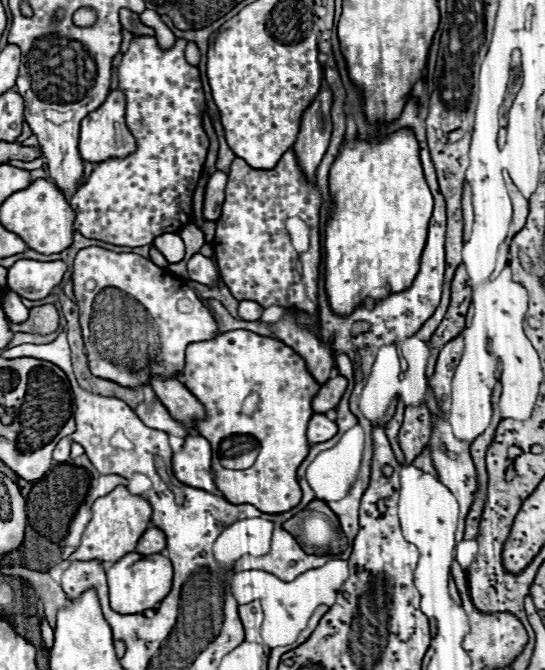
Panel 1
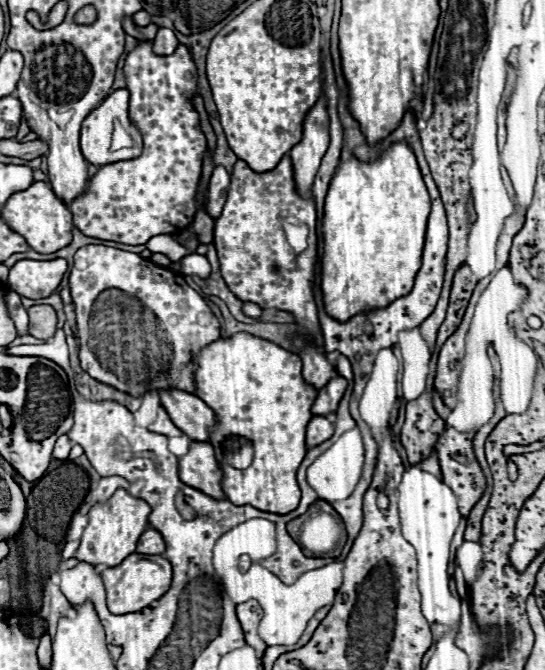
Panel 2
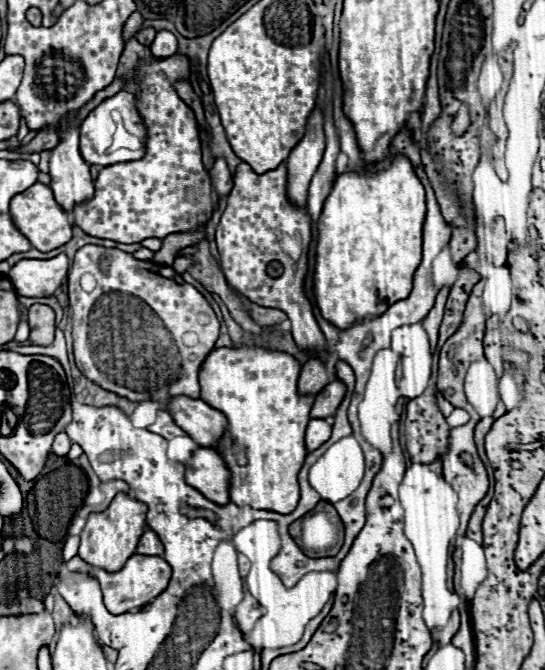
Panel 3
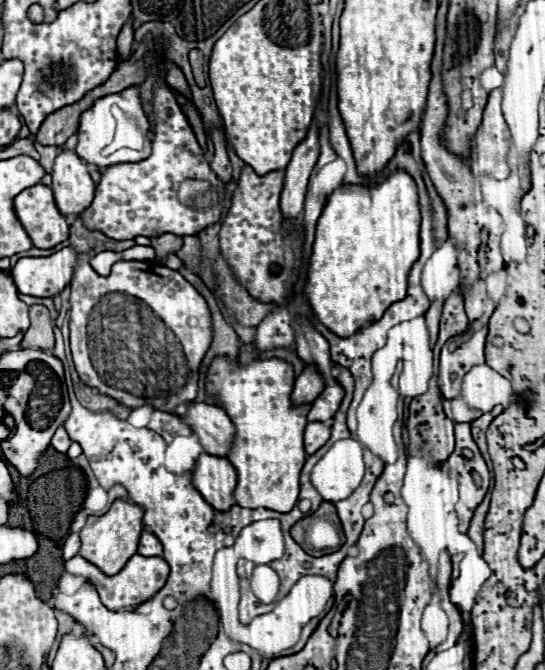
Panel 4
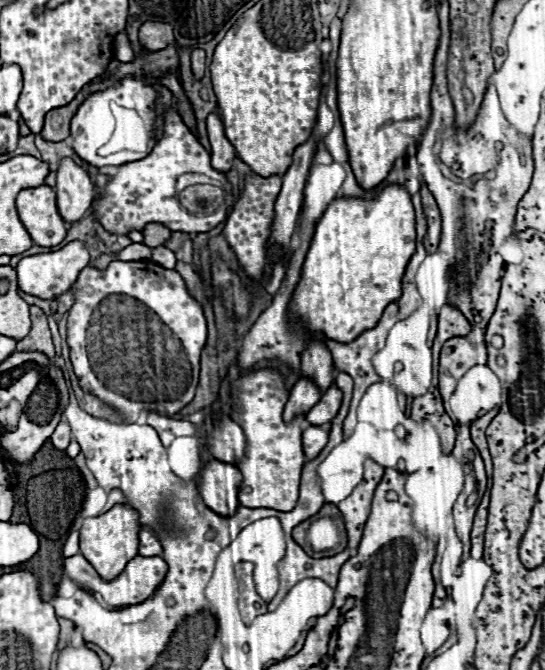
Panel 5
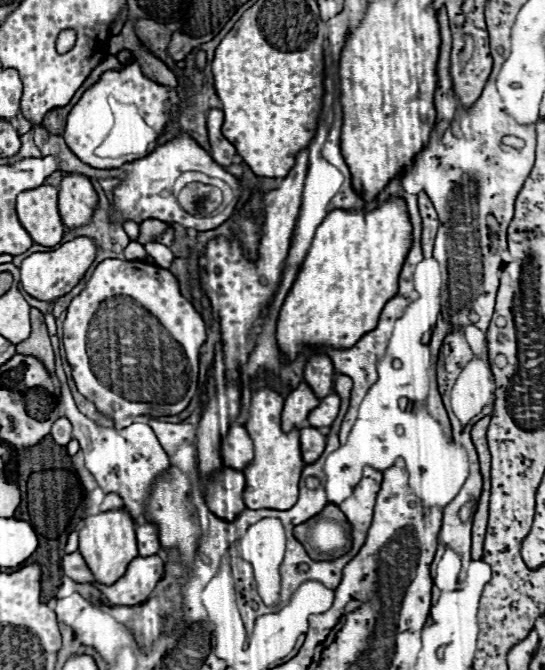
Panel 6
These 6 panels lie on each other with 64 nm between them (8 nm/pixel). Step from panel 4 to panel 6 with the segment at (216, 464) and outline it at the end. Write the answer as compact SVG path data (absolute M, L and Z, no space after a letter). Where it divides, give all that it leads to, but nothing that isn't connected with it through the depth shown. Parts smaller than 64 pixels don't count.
M222 466L206 482L206 504L222 520L234 520L246 506L242 502L244 474Z

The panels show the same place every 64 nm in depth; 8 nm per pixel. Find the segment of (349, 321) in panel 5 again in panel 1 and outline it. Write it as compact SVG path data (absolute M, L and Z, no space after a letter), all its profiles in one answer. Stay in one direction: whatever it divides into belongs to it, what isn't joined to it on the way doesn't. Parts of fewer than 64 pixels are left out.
M400 128L392 134L370 134L366 140L356 138L356 140L350 140L350 142L342 142L340 152L338 152L338 156L336 156L332 168L330 168L330 194L332 194L332 208L330 208L330 220L328 220L328 226L326 226L326 240L324 240L324 246L326 246L326 292L328 292L328 300L330 300L332 310L336 314L346 316L346 314L354 312L354 308L360 306L366 298L374 298L378 302L378 300L382 300L390 294L406 290L418 274L418 264L420 264L424 244L426 244L428 220L432 216L434 200L432 200L430 188L426 184L424 172L422 172L420 146L418 146L418 140L416 140L414 132L408 130L408 128Z

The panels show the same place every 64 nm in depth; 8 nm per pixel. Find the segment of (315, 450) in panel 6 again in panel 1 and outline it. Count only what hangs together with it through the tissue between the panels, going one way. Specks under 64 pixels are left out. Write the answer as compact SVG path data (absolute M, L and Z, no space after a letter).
M314 414L308 422L308 440L310 444L326 442L338 432L338 426L334 420L330 420L326 414Z

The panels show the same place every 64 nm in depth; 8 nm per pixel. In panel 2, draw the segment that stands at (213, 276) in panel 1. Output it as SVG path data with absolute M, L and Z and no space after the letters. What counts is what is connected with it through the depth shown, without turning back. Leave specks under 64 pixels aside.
M190 254L186 258L180 260L182 262L182 274L186 276L200 276L200 278L208 278L210 276L210 262L206 256L200 254Z

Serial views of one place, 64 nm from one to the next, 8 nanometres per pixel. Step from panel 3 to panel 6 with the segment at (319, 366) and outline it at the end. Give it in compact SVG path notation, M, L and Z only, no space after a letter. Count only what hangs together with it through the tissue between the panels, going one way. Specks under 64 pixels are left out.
M300 382L294 392L286 396L284 410L282 410L282 430L290 432L292 428L304 428L302 422L306 422L308 414L320 404L316 394L306 382Z

